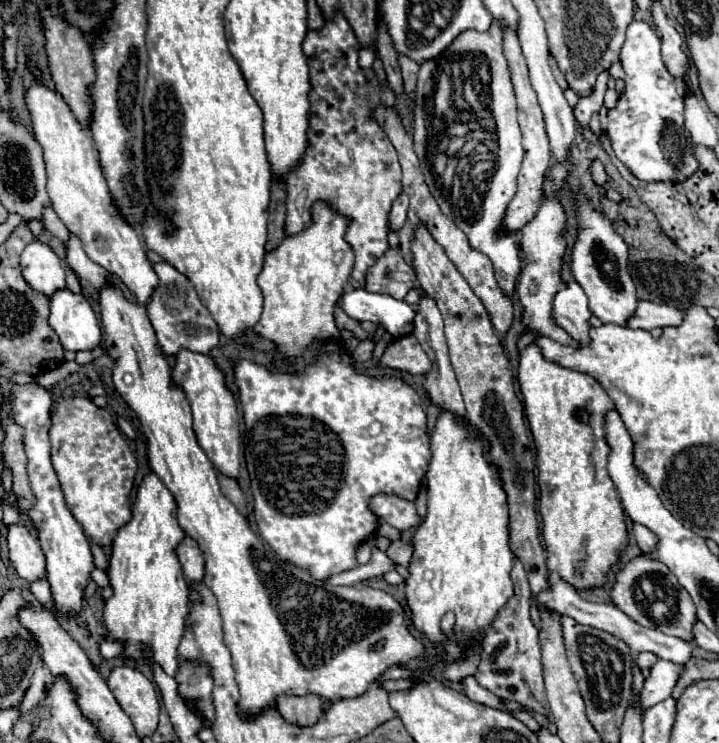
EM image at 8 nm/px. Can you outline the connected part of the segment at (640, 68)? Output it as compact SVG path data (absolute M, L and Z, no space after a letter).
M634 20L628 26L620 62L626 72L626 86L606 118L606 132L614 154L642 182L684 182L688 178L686 156L690 150L684 128L684 100L676 92L676 82L660 56L660 38L650 24Z

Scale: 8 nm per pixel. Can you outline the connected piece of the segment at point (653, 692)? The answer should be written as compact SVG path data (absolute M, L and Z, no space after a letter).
M658 660L658 664L650 668L650 676L644 680L644 688L636 696L636 708L646 712L654 704L666 700L672 694L672 688L680 672L682 672L682 666L672 664L668 660Z

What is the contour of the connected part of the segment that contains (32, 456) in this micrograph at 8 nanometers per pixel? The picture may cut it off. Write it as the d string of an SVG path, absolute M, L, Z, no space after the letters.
M36 384L14 386L12 416L14 416L14 422L24 426L26 430L24 448L28 458L28 478L30 478L32 492L36 496L36 504L26 514L20 514L20 524L24 526L32 524L38 530L38 540L46 556L46 580L52 590L52 606L72 616L72 612L80 612L82 608L82 596L90 580L94 560L92 560L90 544L88 544L88 538L84 536L82 526L74 520L72 512L64 502L64 494L60 490L56 472L50 462L50 438L48 438L50 408L52 408L52 396L48 390Z

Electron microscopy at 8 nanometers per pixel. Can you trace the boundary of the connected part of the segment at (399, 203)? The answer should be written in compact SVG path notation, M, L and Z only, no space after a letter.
M402 192L394 204L392 204L392 210L390 210L390 228L392 230L400 230L402 224L406 222L406 212L408 212L408 194Z

